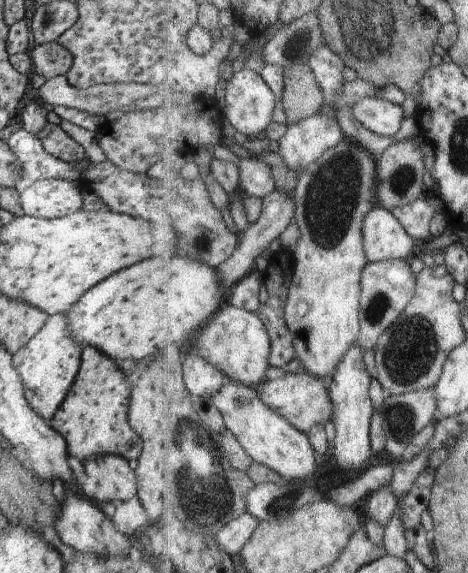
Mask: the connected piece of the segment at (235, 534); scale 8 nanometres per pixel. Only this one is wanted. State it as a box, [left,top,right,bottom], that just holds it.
[218,511,262,557]

